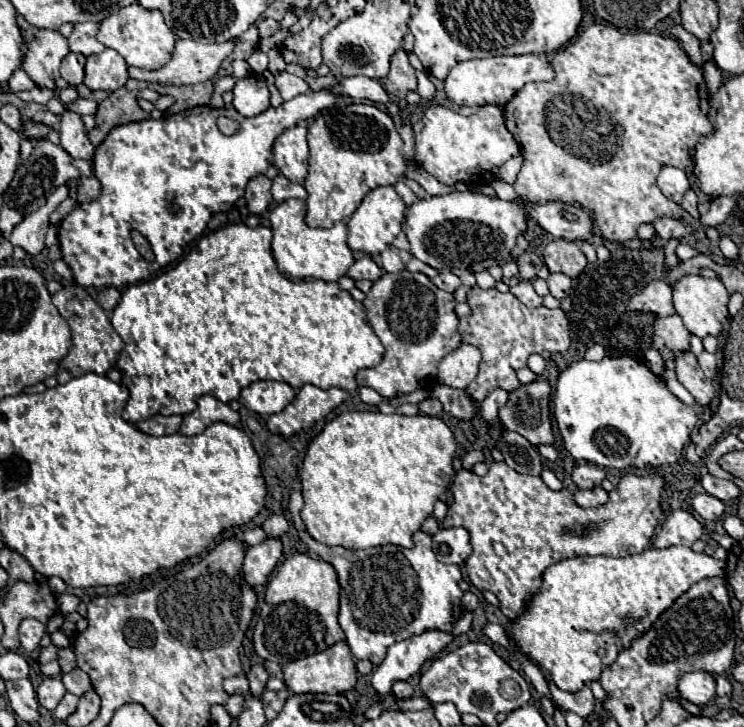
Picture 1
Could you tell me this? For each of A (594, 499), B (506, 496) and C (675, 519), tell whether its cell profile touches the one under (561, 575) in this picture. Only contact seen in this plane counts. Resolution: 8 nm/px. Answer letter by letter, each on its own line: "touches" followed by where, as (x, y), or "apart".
A: apart
B: touches (572, 557)
C: touches (671, 546)

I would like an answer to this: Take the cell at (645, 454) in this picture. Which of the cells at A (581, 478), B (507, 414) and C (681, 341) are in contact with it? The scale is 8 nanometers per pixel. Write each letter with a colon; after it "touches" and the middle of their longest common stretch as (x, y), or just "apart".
A: touches (594, 464)
B: touches (550, 399)
C: apart

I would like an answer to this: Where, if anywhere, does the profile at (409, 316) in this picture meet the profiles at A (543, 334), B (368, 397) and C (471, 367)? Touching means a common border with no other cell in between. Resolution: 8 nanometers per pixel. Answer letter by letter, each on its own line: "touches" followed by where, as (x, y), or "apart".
A: touches (458, 331)
B: touches (374, 390)
C: touches (442, 359)

